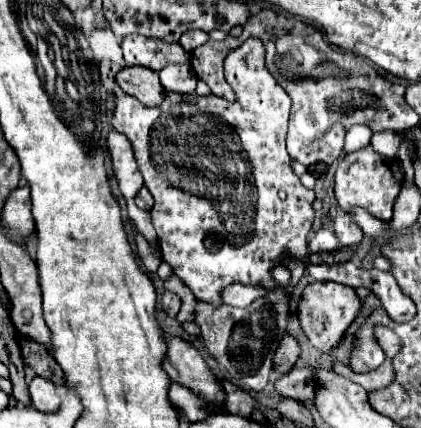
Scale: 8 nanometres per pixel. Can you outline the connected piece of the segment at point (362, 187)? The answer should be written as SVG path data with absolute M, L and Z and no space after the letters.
M371 146L345 154L335 172L337 204L345 212L349 212L351 208L363 208L375 218L391 220L393 202L399 196L399 190L403 186L403 172L399 166L401 166L399 158L383 158Z

